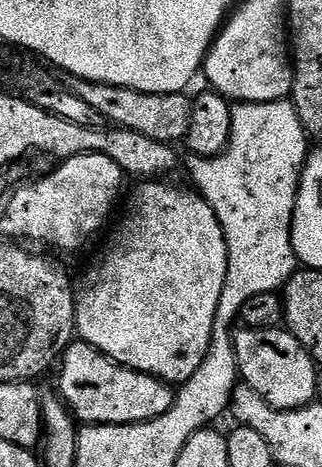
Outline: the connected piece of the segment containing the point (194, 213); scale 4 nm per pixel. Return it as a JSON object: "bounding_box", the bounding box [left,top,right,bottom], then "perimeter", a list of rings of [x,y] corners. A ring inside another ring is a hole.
{"bounding_box":[74,181,228,385],"perimeter":[[[146,181],[134,191],[134,196],[130,199],[130,204],[126,207],[126,216],[122,219],[122,224],[118,227],[118,232],[106,243],[106,248],[102,251],[102,256],[90,267],[90,272],[86,275],[86,280],[76,291],[74,300],[74,325],[76,335],[79,340],[88,345],[92,345],[100,353],[104,353],[109,359],[121,367],[131,367],[134,371],[143,371],[149,375],[155,375],[157,379],[171,385],[181,385],[200,369],[200,361],[210,348],[210,338],[212,337],[212,325],[216,317],[216,309],[220,305],[220,293],[224,289],[224,281],[228,273],[228,249],[224,241],[224,233],[216,213],[206,204],[205,199],[193,190],[181,191],[178,187],[169,187],[166,181]]]}

